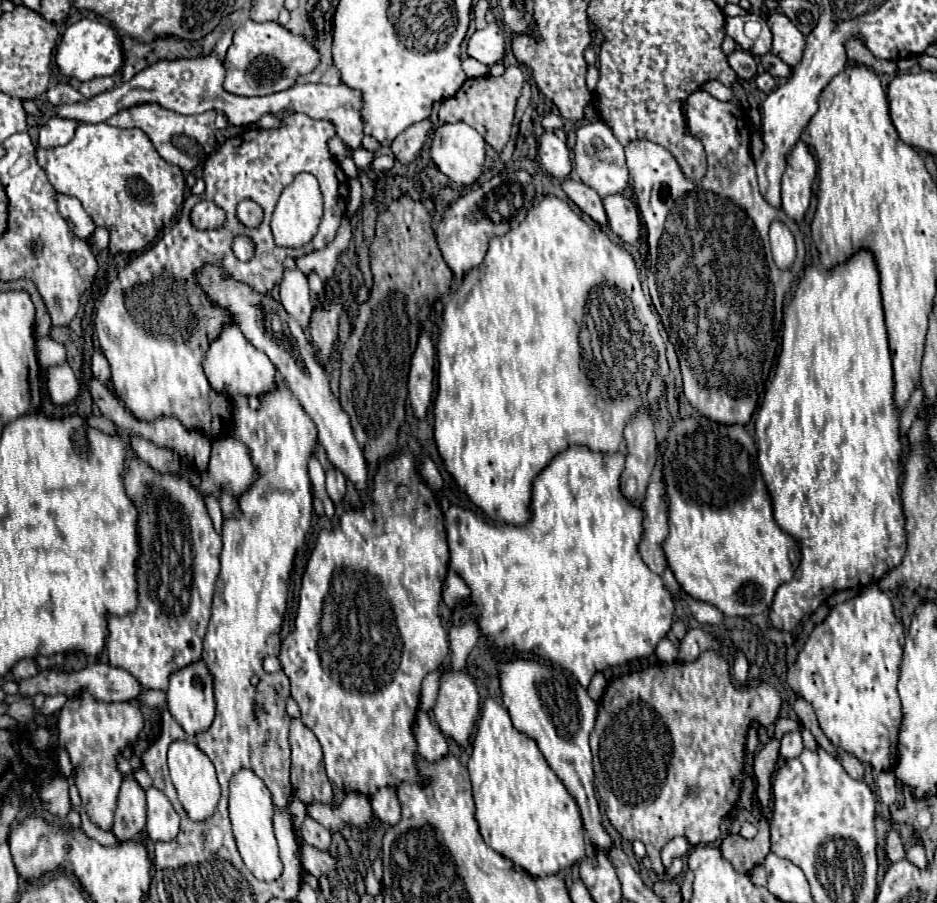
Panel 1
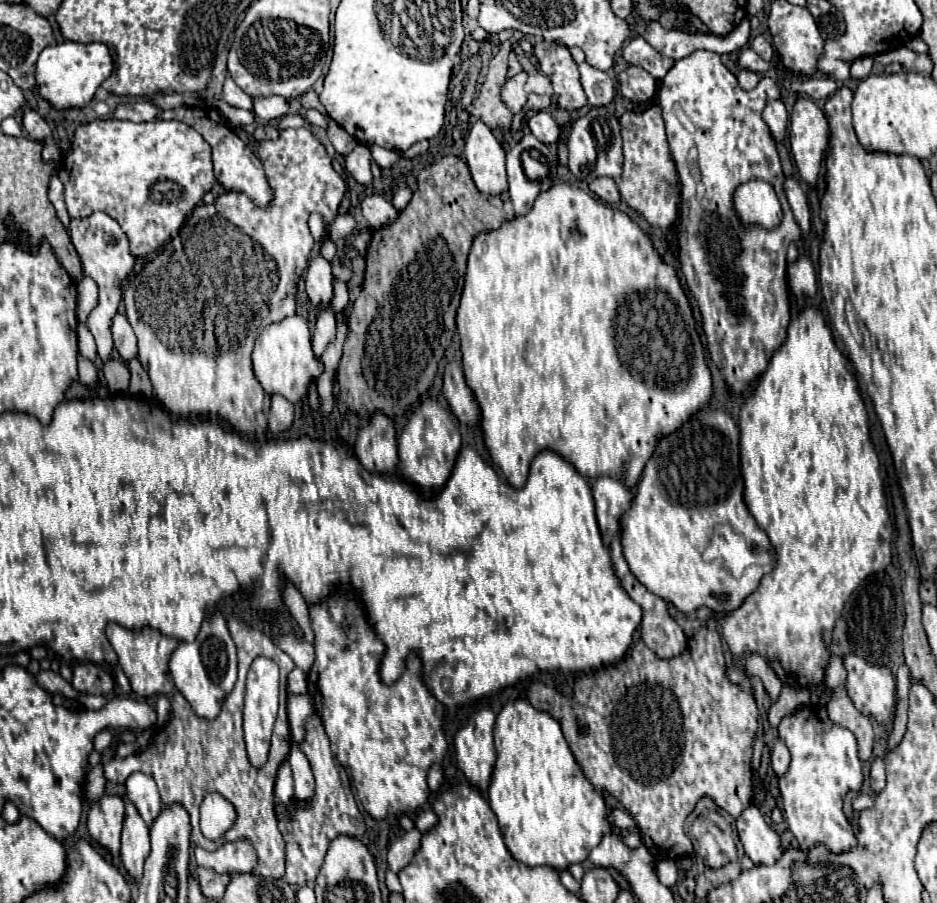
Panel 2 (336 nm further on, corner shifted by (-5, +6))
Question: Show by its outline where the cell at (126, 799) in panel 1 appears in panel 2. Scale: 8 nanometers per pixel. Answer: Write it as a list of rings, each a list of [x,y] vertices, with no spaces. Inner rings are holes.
[[[126,802],[120,856],[130,876],[134,878],[142,876],[142,864],[148,858],[148,854],[150,854],[150,828],[138,814],[136,806],[132,802]]]

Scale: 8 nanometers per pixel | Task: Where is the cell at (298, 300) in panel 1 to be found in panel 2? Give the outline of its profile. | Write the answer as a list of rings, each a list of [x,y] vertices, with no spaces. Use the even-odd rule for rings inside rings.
[[[320,254],[310,258],[304,274],[304,286],[306,286],[308,300],[314,308],[326,308],[330,304],[332,282],[334,276],[330,272],[330,262],[326,262]]]

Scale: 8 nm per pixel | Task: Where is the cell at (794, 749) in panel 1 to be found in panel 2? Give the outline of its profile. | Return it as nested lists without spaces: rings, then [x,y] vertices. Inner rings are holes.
[[[778,738],[774,742],[774,748],[772,748],[772,768],[778,776],[782,776],[790,766],[790,750],[786,748],[786,744]]]

